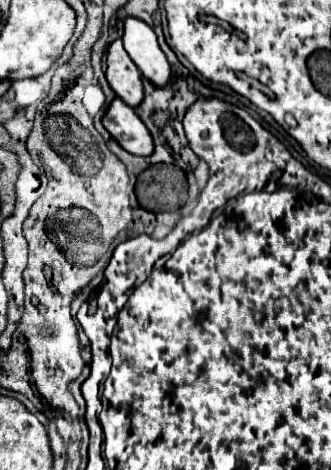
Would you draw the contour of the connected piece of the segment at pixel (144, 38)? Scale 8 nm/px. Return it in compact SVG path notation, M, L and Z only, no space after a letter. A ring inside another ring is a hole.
M128 16L124 20L124 48L132 62L138 66L138 70L156 86L166 86L170 80L170 64L164 56L164 52L158 46L154 30L138 20Z

